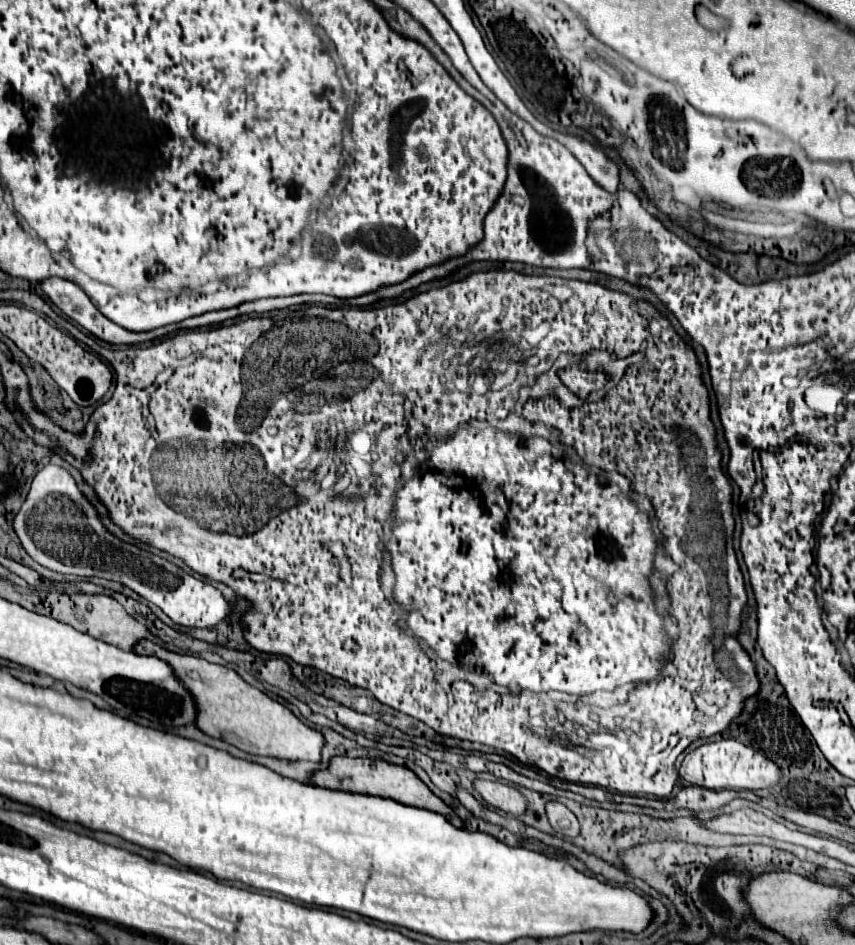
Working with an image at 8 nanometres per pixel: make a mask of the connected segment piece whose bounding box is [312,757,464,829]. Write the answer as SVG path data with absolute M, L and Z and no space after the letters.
M334 757L330 761L330 767L324 771L316 771L312 775L312 783L324 789L332 791L346 791L346 793L362 793L362 795L374 795L374 797L386 797L394 799L402 805L412 805L428 811L442 813L454 827L464 827L464 821L440 799L436 797L422 781L420 777L402 765L392 765L382 759L350 759L350 757Z

